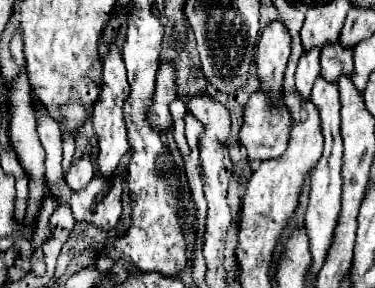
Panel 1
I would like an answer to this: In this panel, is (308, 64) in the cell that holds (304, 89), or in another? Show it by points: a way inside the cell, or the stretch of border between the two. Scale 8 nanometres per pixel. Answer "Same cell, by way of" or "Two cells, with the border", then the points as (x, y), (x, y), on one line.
Same cell, by way of (302, 75)

